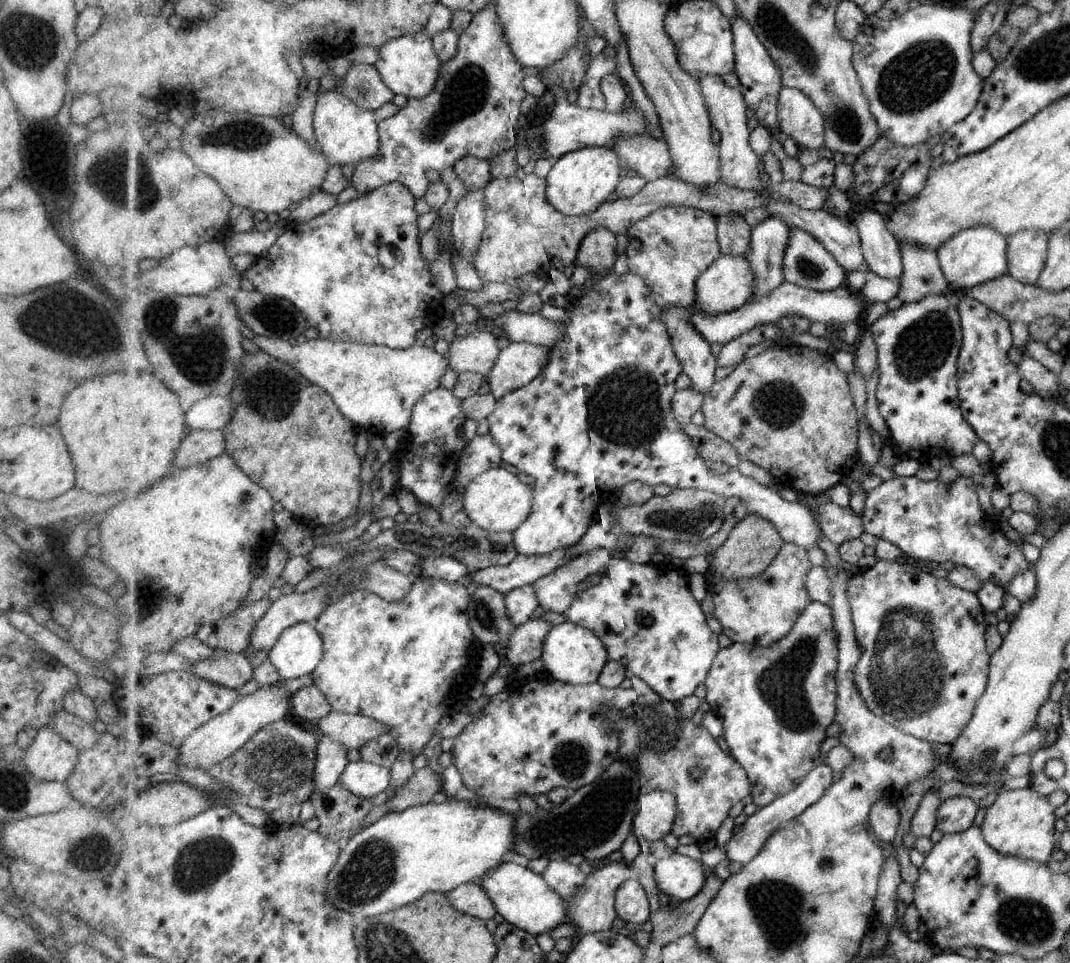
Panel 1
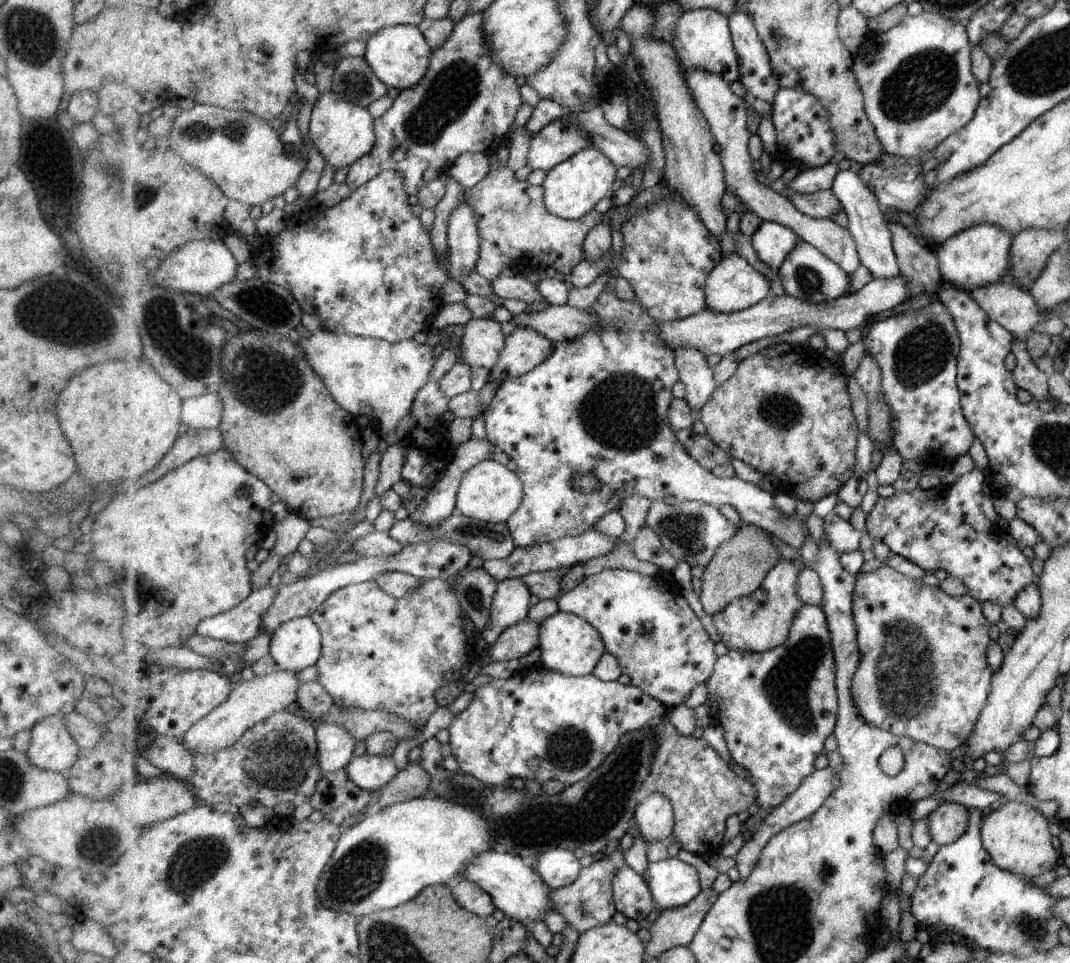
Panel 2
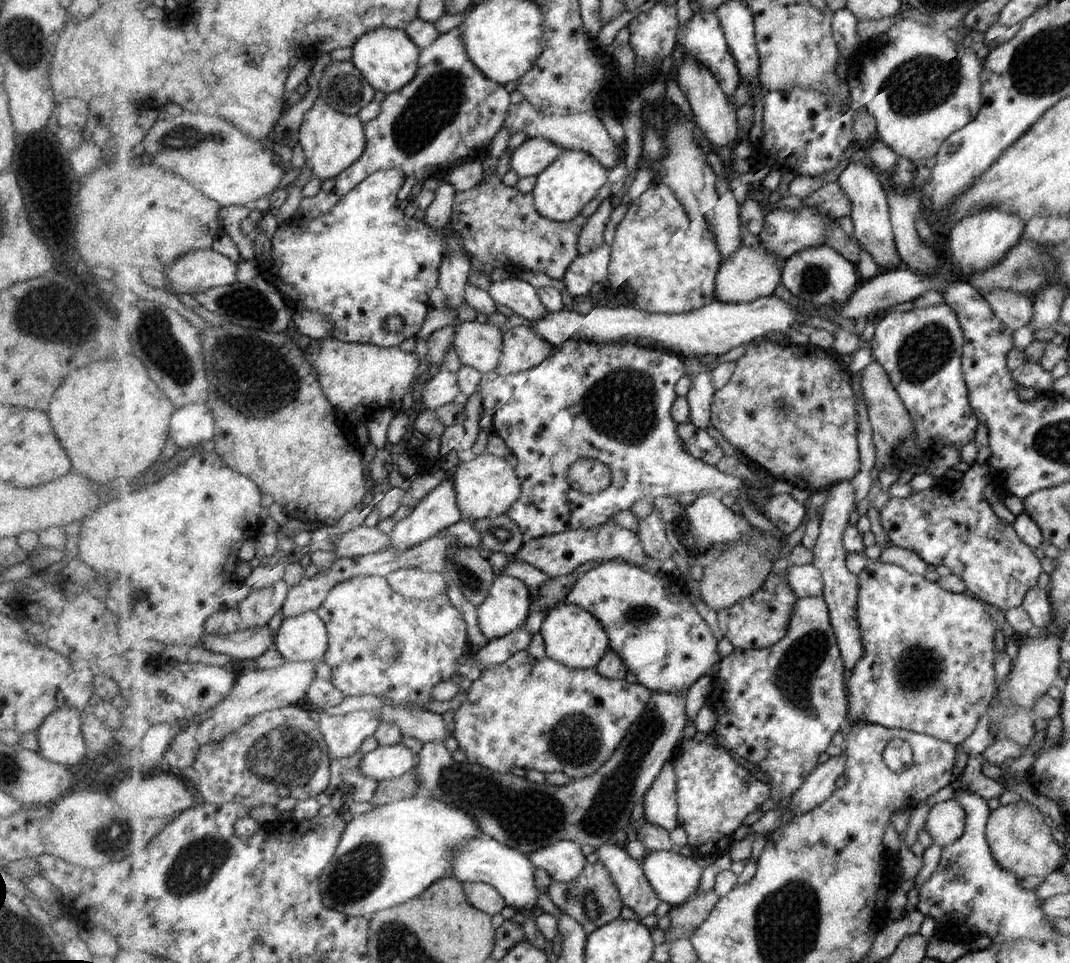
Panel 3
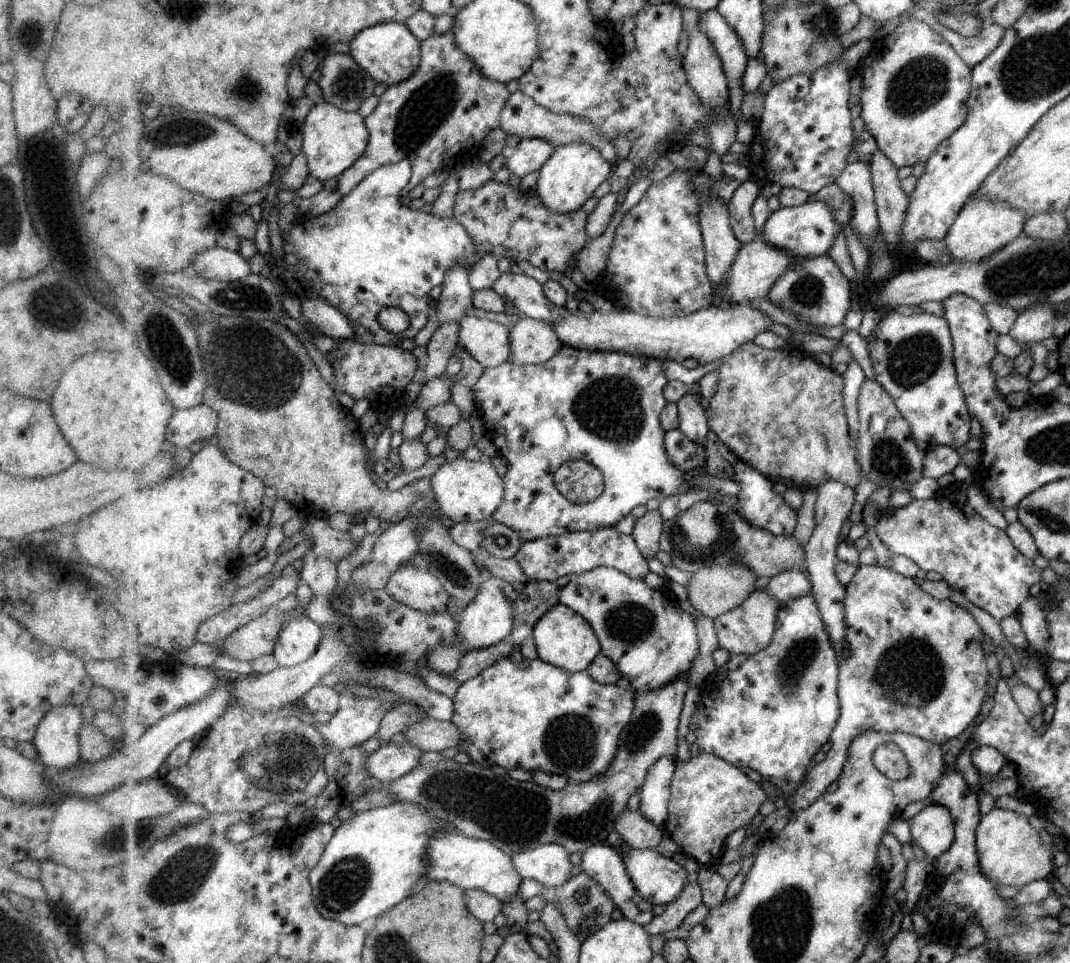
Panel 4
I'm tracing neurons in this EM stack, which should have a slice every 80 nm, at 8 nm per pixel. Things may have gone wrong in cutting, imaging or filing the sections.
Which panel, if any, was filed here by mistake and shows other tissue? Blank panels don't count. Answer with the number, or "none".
none

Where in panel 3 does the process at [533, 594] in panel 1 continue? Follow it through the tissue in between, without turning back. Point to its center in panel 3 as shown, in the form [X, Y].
[511, 601]

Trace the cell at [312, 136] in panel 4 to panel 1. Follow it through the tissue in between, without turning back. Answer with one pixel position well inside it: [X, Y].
[349, 133]

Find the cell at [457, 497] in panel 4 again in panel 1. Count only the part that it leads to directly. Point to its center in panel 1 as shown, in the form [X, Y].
[497, 501]

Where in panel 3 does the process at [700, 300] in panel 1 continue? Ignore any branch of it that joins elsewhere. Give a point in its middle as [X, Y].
[755, 273]

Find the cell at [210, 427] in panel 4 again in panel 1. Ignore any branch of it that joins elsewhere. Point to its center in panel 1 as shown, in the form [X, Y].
[212, 413]

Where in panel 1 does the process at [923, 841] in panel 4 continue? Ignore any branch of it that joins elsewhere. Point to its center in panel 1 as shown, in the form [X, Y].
[958, 814]

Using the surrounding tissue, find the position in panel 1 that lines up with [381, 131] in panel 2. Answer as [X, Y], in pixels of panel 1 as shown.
[382, 138]

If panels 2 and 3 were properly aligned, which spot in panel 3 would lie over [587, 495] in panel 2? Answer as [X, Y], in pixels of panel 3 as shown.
[593, 491]

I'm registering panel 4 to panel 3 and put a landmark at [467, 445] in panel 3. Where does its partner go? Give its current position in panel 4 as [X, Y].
[461, 449]

